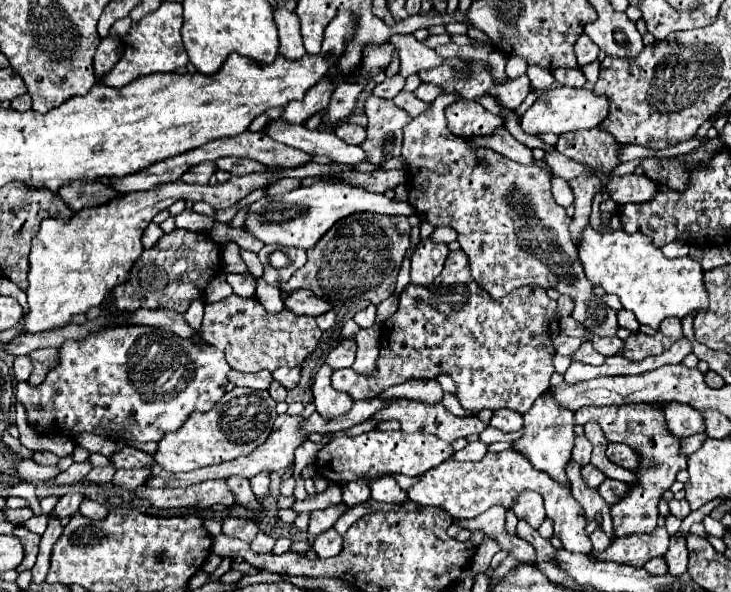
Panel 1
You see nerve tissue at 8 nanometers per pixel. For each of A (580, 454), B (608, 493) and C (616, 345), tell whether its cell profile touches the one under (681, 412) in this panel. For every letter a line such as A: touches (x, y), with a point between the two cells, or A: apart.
A: apart
B: apart
C: apart

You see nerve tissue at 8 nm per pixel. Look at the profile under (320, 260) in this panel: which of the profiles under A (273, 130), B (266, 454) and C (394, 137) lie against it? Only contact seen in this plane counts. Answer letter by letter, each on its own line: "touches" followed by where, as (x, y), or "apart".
A: apart
B: apart
C: apart

